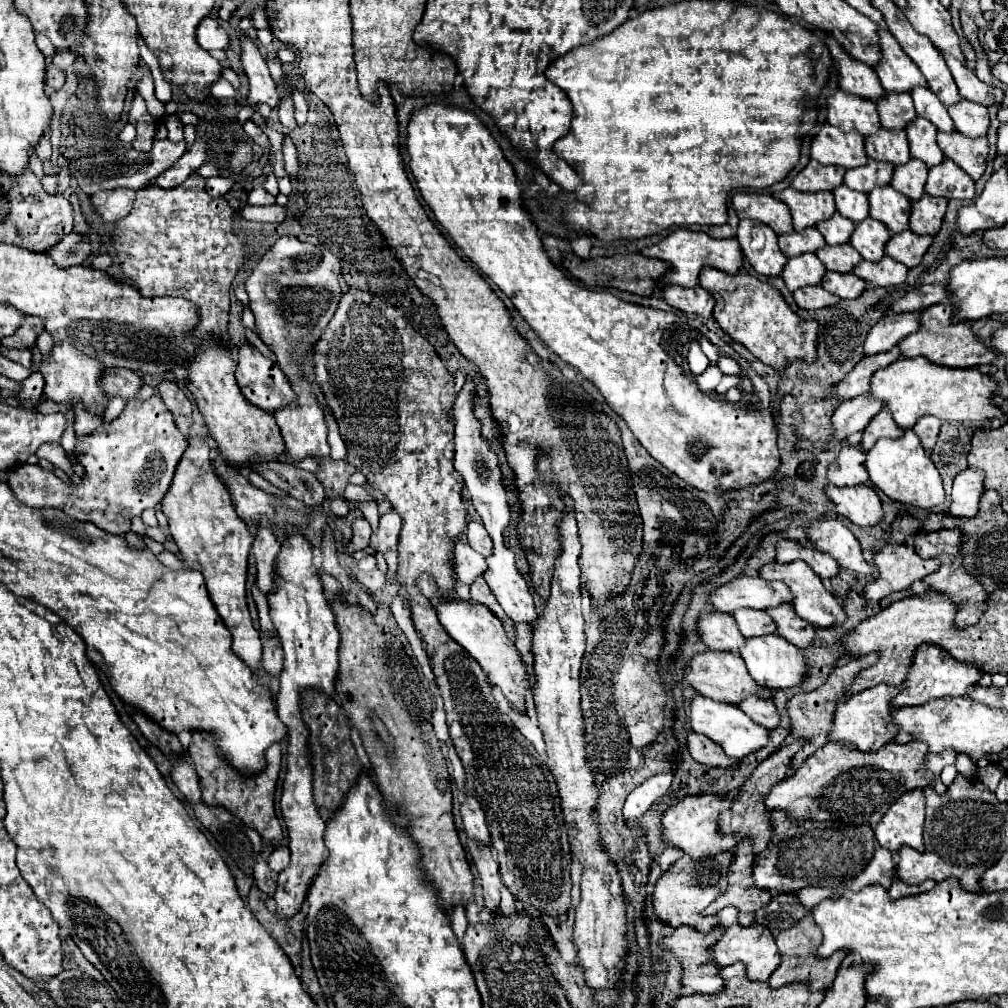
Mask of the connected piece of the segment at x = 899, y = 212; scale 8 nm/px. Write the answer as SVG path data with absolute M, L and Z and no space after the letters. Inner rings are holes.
M890 186L874 188L870 194L870 218L882 222L892 234L900 234L908 228L910 200Z

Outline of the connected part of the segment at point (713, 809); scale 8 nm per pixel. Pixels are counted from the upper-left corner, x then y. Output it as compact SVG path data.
M700 794L700 796L686 796L680 804L670 806L662 818L664 826L664 840L676 848L682 848L690 858L702 858L702 856L714 856L726 850L732 850L742 840L740 836L720 834L718 828L718 816L722 810L728 810L734 800L720 798L716 794Z

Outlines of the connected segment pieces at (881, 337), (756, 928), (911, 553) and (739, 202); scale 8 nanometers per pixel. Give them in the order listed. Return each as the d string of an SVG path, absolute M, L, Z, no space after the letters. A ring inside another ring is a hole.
M902 312L880 318L866 338L864 354L872 356L872 354L888 352L902 338L910 336L914 330L918 330L918 314L920 312Z
M728 906L724 910L718 912L720 924L724 928L722 938L716 942L714 946L714 962L720 966L730 966L734 962L744 962L748 966L748 978L750 980L760 980L766 982L770 978L770 974L780 966L780 954L778 948L774 944L774 938L770 936L770 932L764 932L764 928L760 924L750 924L750 926L740 926L738 924L738 910Z
M886 544L876 556L874 564L878 568L878 578L866 586L864 596L870 600L882 600L892 592L910 588L916 580L938 570L938 558L924 560L916 554L912 546L906 544Z
M738 192L738 194L734 194L732 204L734 204L734 210L740 220L750 218L750 220L762 222L762 224L770 226L778 236L790 234L794 230L790 210L780 200L776 200L768 194Z

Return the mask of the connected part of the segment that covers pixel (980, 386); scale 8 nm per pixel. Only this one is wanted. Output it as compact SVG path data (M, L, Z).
M924 358L896 360L894 364L878 370L872 376L872 388L870 388L874 398L886 402L900 428L912 428L916 420L926 414L932 414L946 422L992 420L992 418L1006 420L1002 408L992 402L996 390L998 390L998 382L992 376L982 374L978 368L946 370L934 366L934 362L926 362Z

